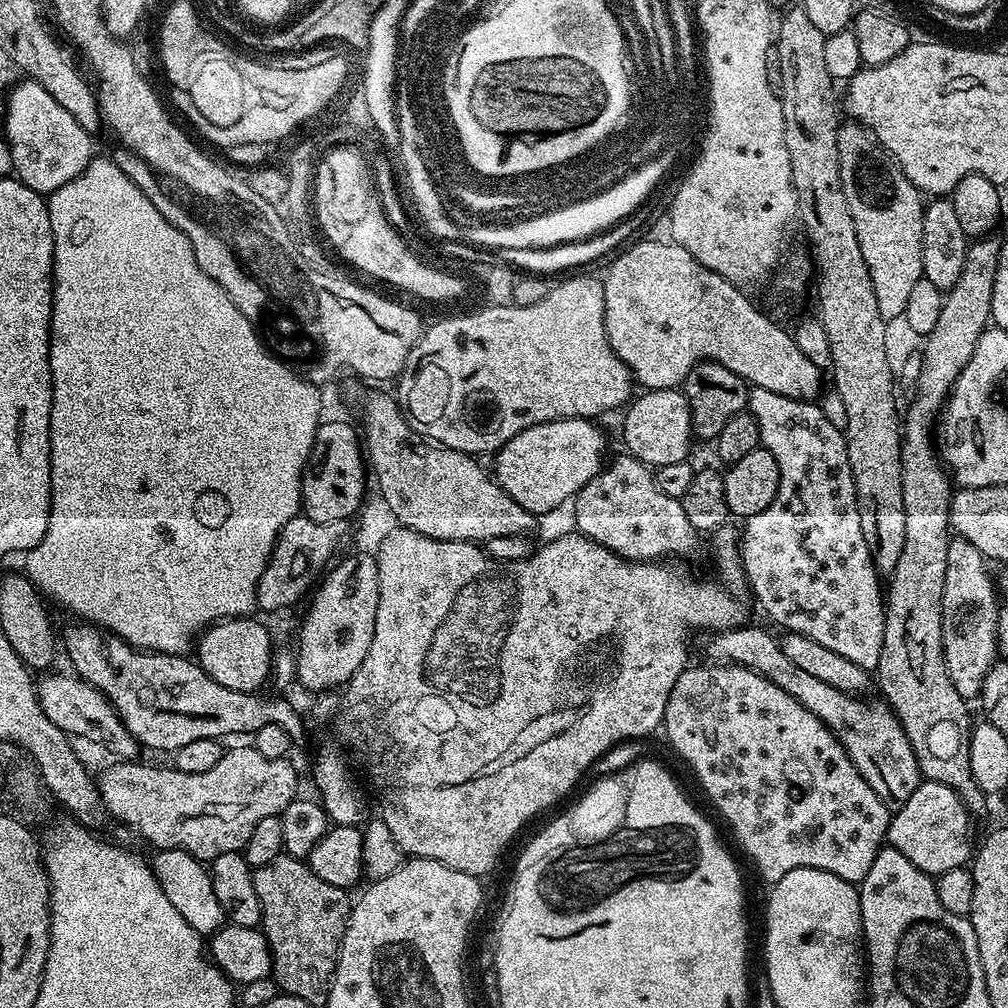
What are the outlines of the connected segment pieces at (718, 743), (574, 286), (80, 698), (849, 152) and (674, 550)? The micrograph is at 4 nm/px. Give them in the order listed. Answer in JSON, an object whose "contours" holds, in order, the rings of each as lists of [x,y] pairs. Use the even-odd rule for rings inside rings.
{"contours":[[[[707,662],[701,668],[689,666],[684,673],[674,682],[674,690],[670,690],[670,698],[666,702],[664,711],[664,723],[662,732],[668,735],[672,748],[692,767],[698,783],[704,787],[706,795],[712,799],[712,804],[724,815],[726,823],[732,827],[738,843],[744,847],[744,852],[756,863],[760,876],[767,882],[781,880],[790,870],[799,868],[813,868],[814,870],[826,870],[838,878],[842,878],[847,884],[859,885],[860,881],[870,874],[870,865],[874,858],[885,847],[888,834],[888,821],[890,808],[887,808],[885,797],[880,796],[868,785],[866,778],[854,766],[852,759],[848,757],[848,751],[844,749],[836,733],[829,730],[825,724],[802,702],[798,702],[786,690],[782,690],[774,682],[767,680],[762,674],[758,674],[753,668],[745,668],[743,664],[730,664],[727,662]]],[[[576,276],[573,280],[564,280],[560,285],[549,287],[546,298],[542,302],[534,302],[534,306],[509,306],[509,307],[481,307],[478,312],[472,312],[469,316],[448,316],[437,324],[432,324],[423,329],[420,339],[410,350],[410,354],[404,363],[398,377],[400,392],[398,399],[406,409],[408,423],[412,425],[412,431],[421,438],[427,438],[431,443],[440,444],[443,448],[458,450],[469,454],[481,454],[489,452],[495,454],[500,447],[514,434],[526,430],[535,424],[545,424],[551,420],[579,420],[581,418],[597,418],[603,412],[612,412],[615,408],[623,409],[633,399],[634,381],[632,371],[624,365],[614,354],[610,342],[606,338],[606,326],[604,325],[604,285],[599,279],[592,276]]],[[[44,674],[38,680],[38,695],[40,705],[46,714],[46,718],[50,722],[54,722],[54,726],[58,726],[63,732],[68,733],[69,737],[77,738],[76,736],[85,736],[92,744],[97,744],[100,748],[105,748],[108,752],[113,752],[113,757],[116,758],[132,758],[138,749],[138,743],[135,737],[132,736],[130,730],[127,729],[120,716],[112,705],[109,704],[105,696],[102,695],[94,686],[90,686],[85,680],[81,680],[75,674],[67,674],[68,676],[48,676],[52,674]]],[[[841,123],[838,134],[838,166],[842,174],[842,190],[846,194],[846,206],[850,206],[850,218],[854,218],[854,230],[858,233],[858,247],[862,249],[862,258],[866,258],[870,282],[874,282],[874,298],[878,298],[878,310],[882,310],[885,322],[896,319],[899,321],[906,306],[912,302],[914,286],[918,286],[924,274],[922,218],[926,204],[922,193],[912,185],[910,178],[906,178],[906,174],[902,174],[899,164],[863,124]]],[[[621,454],[617,460],[609,459],[606,467],[596,476],[595,480],[586,482],[582,490],[574,498],[576,504],[576,528],[579,535],[598,542],[602,547],[619,553],[628,560],[641,562],[660,562],[664,556],[688,556],[696,548],[698,533],[690,526],[690,518],[686,518],[683,503],[658,490],[653,469],[634,457]]]]}

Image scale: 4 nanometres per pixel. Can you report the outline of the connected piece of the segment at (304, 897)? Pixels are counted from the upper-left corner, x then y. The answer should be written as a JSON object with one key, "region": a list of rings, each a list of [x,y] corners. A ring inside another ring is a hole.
{"region":[[[287,854],[255,869],[252,877],[262,906],[262,931],[272,951],[271,979],[276,980],[281,993],[302,998],[310,1006],[323,1006],[328,1000],[328,985],[336,973],[336,956],[352,912],[349,893],[330,886],[305,861]]]}

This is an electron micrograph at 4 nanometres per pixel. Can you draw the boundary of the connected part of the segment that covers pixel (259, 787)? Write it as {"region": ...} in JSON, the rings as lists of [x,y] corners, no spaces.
{"region":[[[255,746],[231,748],[225,751],[218,766],[206,770],[206,774],[186,774],[174,766],[155,768],[152,764],[132,764],[136,762],[112,762],[108,769],[98,776],[98,787],[102,802],[108,807],[108,815],[113,821],[121,820],[129,824],[144,840],[153,844],[153,849],[176,848],[188,852],[197,860],[211,862],[222,854],[230,854],[243,849],[254,826],[262,818],[279,816],[289,802],[298,795],[296,789],[296,768],[291,759],[271,760],[258,754]]]}

